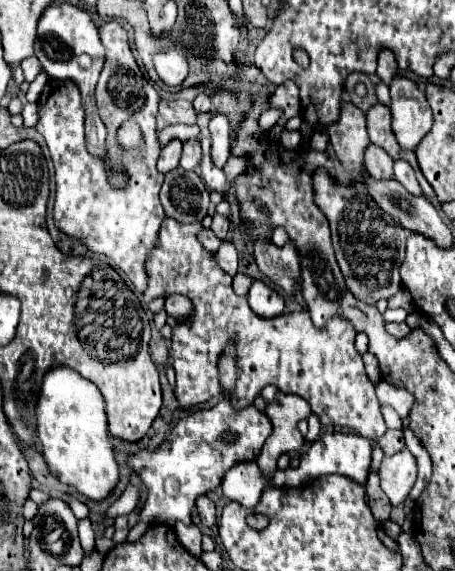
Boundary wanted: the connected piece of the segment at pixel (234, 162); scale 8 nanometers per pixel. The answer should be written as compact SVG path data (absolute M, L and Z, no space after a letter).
M231 156L228 159L227 163L223 168L227 178L226 194L229 193L233 180L244 171L246 162L248 162L248 158L246 157L240 158L240 157Z

